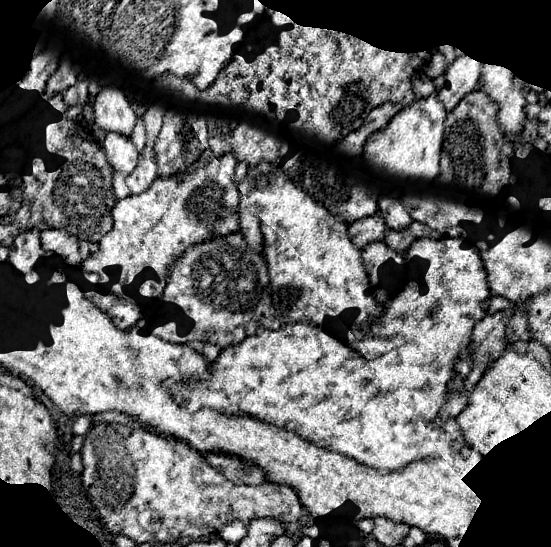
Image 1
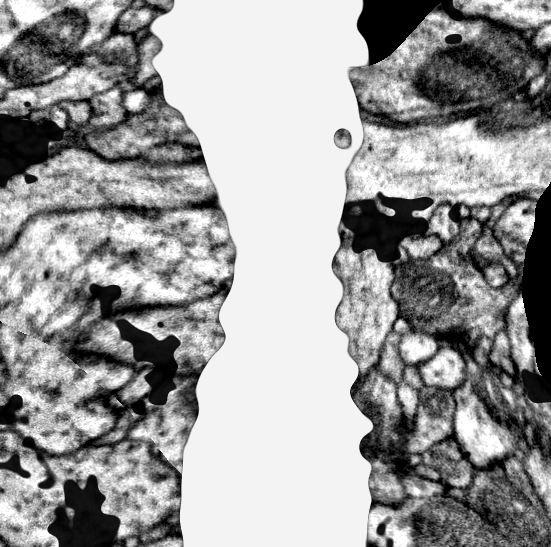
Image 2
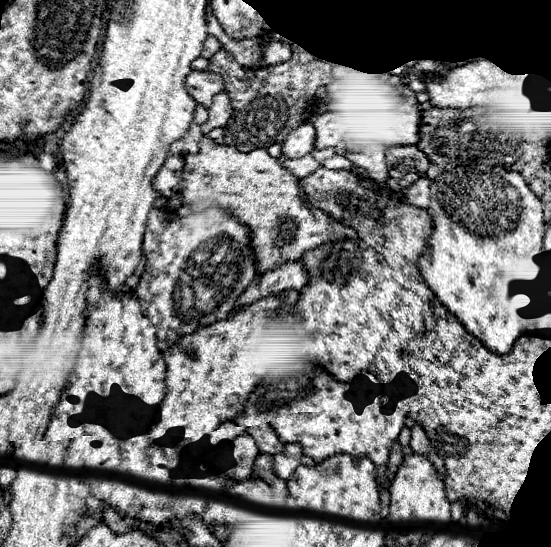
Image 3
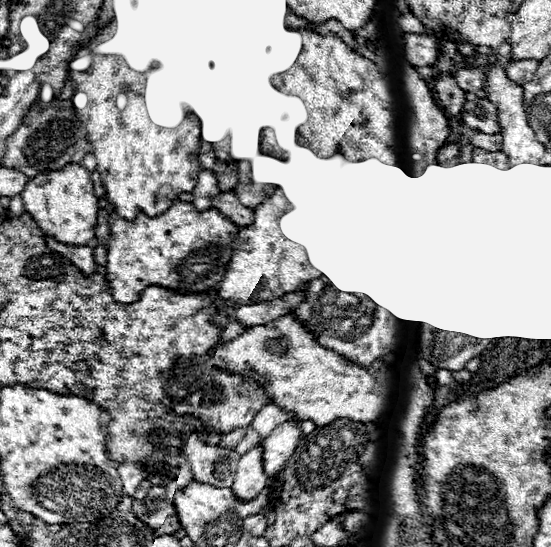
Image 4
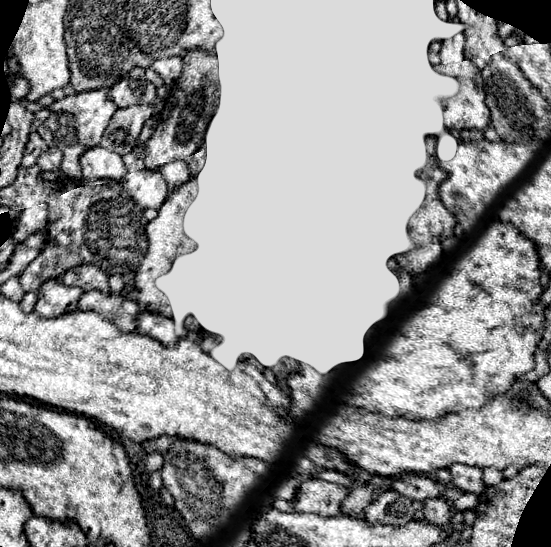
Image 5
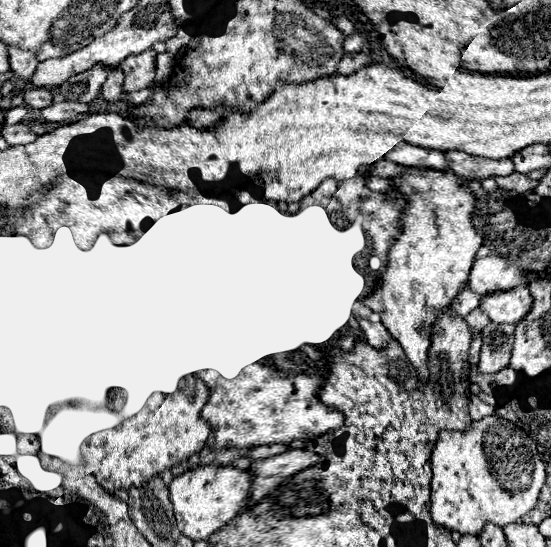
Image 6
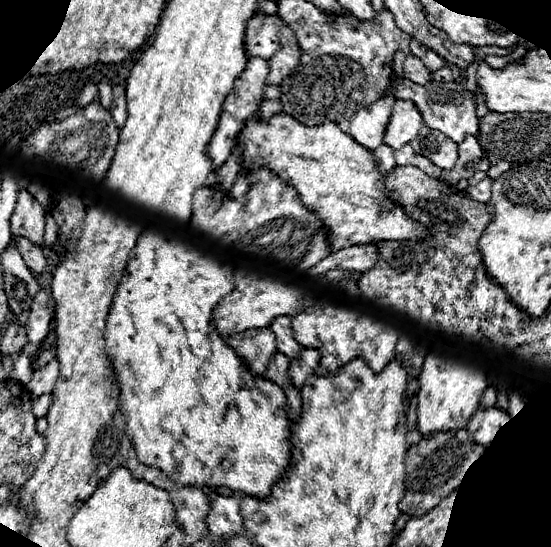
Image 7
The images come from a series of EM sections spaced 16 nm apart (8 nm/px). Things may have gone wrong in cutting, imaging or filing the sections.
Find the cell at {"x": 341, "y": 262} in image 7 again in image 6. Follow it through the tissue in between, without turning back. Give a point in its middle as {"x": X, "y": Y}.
{"x": 375, "y": 333}

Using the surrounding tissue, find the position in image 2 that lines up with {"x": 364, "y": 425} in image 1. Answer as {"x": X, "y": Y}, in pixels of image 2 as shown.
{"x": 77, "y": 251}

